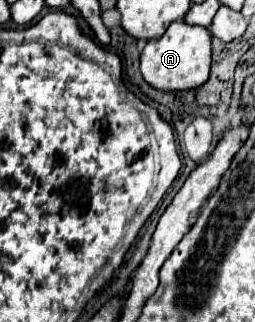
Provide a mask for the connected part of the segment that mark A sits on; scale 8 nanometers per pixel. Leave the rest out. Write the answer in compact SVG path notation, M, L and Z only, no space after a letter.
M183 20L171 22L161 38L149 40L141 52L141 74L145 82L159 90L199 88L211 72L211 34L203 26L191 26Z

